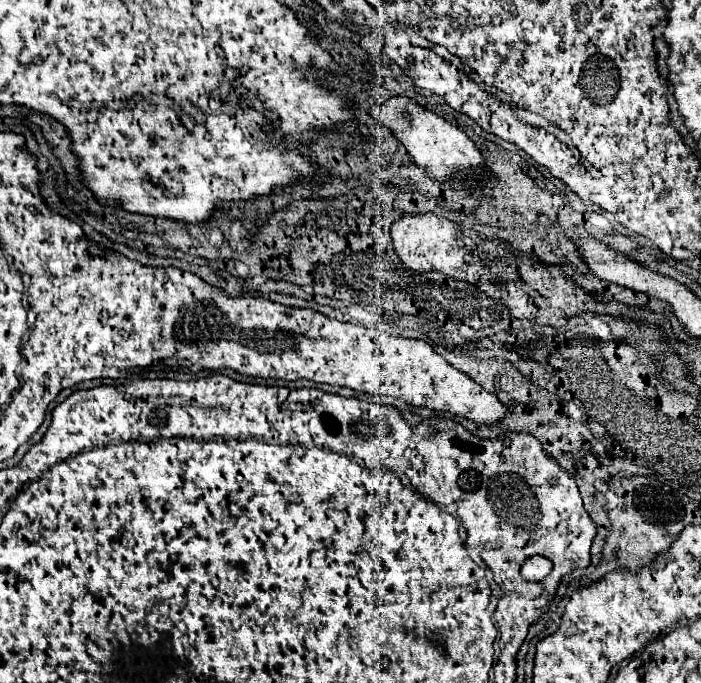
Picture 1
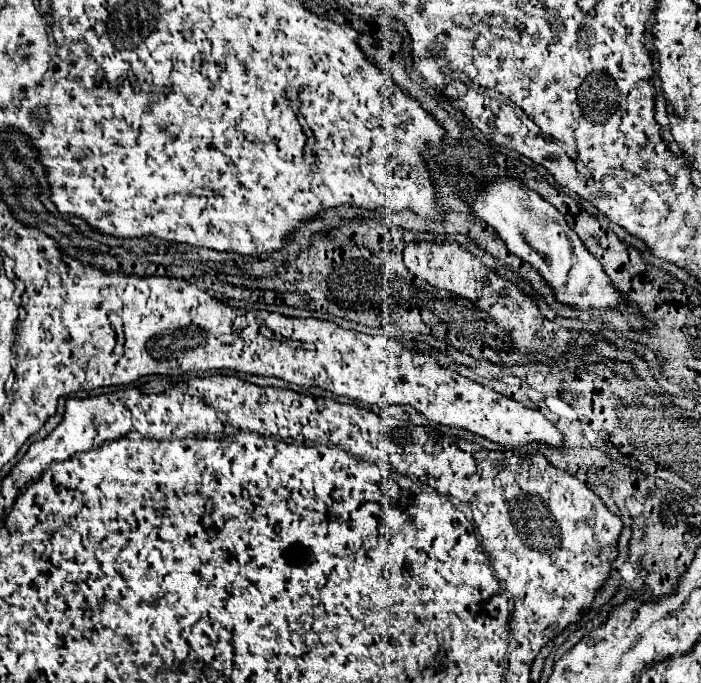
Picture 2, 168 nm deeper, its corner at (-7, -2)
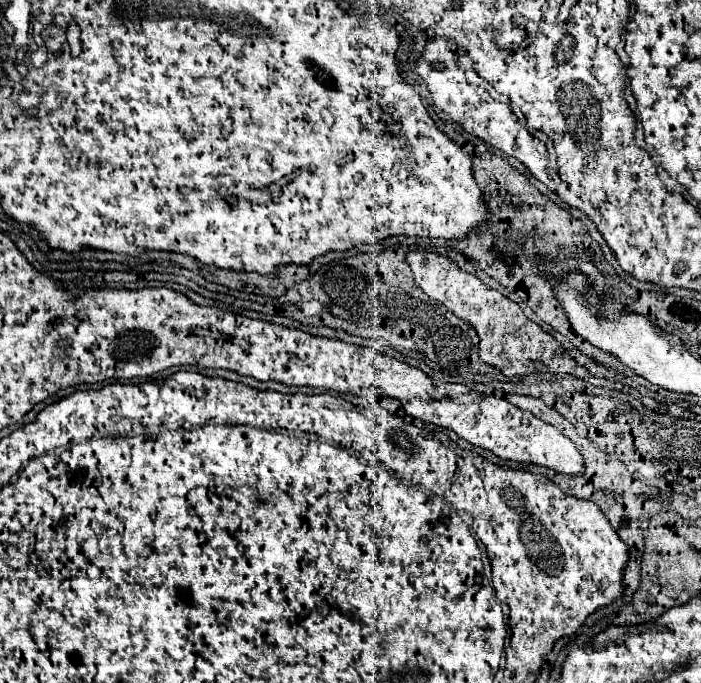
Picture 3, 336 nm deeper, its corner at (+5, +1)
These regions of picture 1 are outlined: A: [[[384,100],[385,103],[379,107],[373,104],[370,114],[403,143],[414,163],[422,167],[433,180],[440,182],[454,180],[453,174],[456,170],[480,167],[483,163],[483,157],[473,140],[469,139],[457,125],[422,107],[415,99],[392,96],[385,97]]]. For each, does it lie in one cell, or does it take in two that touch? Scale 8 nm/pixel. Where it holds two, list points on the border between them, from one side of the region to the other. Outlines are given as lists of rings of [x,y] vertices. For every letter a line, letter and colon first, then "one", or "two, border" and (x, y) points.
A: one

